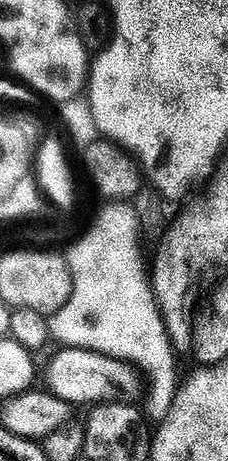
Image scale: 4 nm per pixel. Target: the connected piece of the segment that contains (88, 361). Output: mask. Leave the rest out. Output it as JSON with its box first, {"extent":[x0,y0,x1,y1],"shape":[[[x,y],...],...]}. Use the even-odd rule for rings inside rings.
{"extent":[48,347,141,405],"shape":[[[78,347],[58,350],[49,367],[48,390],[63,401],[71,405],[89,403],[100,405],[102,403],[116,403],[119,396],[133,397],[141,391],[141,379],[138,368],[124,359],[116,359],[98,351],[84,351]],[[117,391],[121,395],[117,395]]]}

